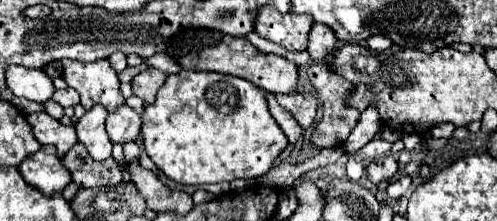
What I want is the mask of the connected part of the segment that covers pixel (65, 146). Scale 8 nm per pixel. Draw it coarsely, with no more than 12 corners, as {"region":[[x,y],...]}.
{"region":[[44,111],[26,115],[36,141],[60,159],[78,143],[74,127]]}

